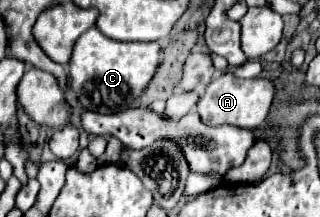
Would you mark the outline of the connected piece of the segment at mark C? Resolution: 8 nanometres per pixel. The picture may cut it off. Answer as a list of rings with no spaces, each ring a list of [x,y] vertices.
[[[90,28],[74,44],[70,58],[70,88],[84,110],[114,114],[132,104],[150,84],[158,68],[158,58],[158,42],[116,42],[106,38],[100,30]]]

